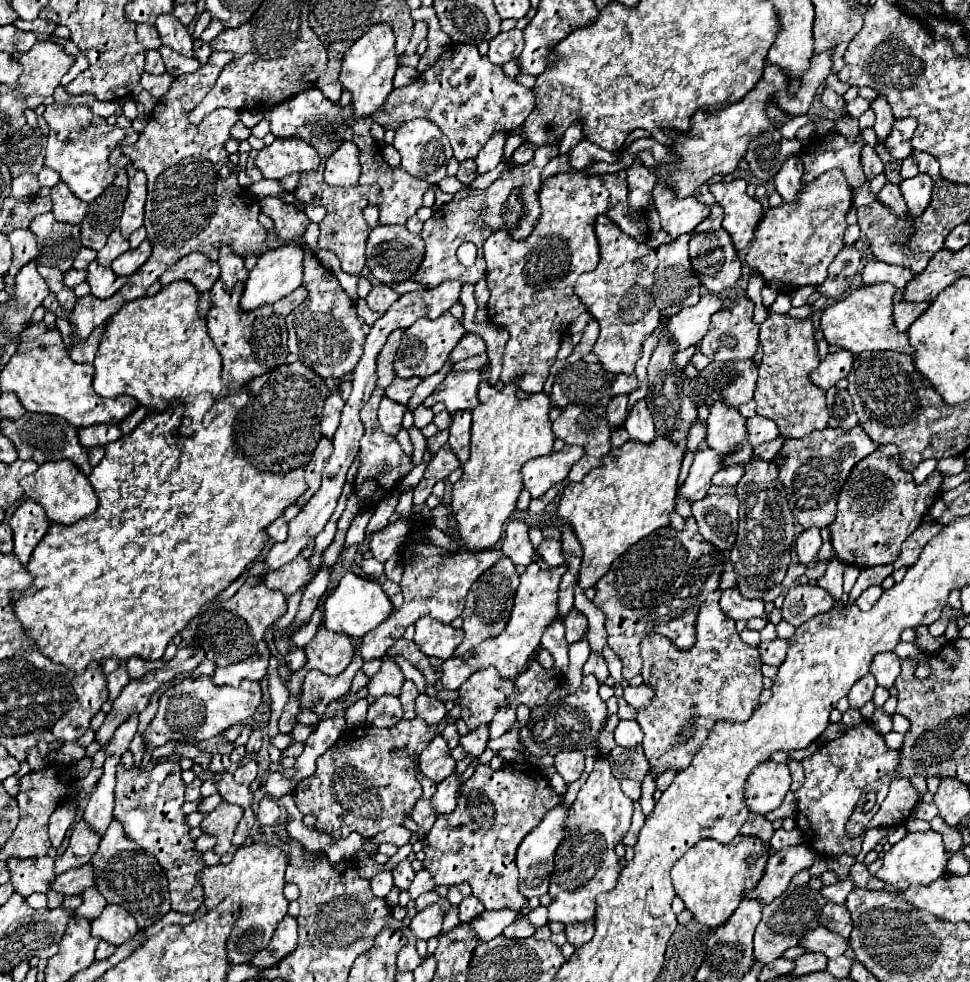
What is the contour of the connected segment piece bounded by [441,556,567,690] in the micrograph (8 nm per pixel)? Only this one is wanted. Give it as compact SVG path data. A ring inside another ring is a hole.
M533 556L533 562L521 574L521 584L515 594L515 606L509 618L507 628L497 636L489 638L483 644L471 648L463 658L449 658L443 662L441 684L447 690L457 690L475 670L495 666L503 678L513 678L539 648L541 636L555 620L559 620L559 582L567 572L567 566L547 566L539 556Z

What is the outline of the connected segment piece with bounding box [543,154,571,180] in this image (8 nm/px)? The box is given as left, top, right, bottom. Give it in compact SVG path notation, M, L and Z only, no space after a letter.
M559 154L557 158L553 158L545 170L543 170L543 180L547 180L549 176L553 174L563 174L563 172L569 172L571 170L571 164L569 164L569 156L567 154Z

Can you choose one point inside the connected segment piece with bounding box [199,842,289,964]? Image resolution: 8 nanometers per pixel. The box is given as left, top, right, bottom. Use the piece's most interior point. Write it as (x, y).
(255, 874)

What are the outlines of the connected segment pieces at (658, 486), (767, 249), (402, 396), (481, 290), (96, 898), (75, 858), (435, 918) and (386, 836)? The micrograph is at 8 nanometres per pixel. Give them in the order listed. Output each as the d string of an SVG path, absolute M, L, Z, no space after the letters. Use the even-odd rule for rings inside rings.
M657 432L653 442L641 444L629 440L621 448L613 448L605 458L605 466L593 468L581 482L569 482L559 504L559 522L573 526L583 546L583 564L579 586L593 588L605 576L611 562L629 546L649 536L657 528L669 526L669 516L675 512L677 478L687 442L671 442Z
M829 170L809 182L797 204L783 202L779 208L769 208L765 212L745 256L747 264L763 276L769 288L783 294L795 292L801 286L819 286L827 278L829 264L843 248L847 230L845 216L851 208L851 198L853 194L845 184L841 170Z
M395 376L395 380L385 388L387 398L391 398L391 400L395 400L399 404L407 404L409 398L411 398L411 394L413 394L413 390L417 388L419 382L421 380L405 380L405 378Z
M481 278L481 280L475 284L475 300L477 300L477 306L479 306L479 308L487 308L489 290L487 290L487 286L485 286L485 278Z
M89 888L89 890L85 890L85 902L75 910L75 914L77 914L79 918L93 920L93 918L97 918L97 916L103 912L105 906L107 906L107 902L105 902L105 898L97 892L97 888Z
M81 820L69 838L69 848L57 858L55 874L63 874L71 868L89 864L93 854L97 852L97 844L99 844L99 836L93 836L93 830Z
M437 904L437 906L429 906L429 908L421 910L421 912L413 918L411 930L413 930L415 936L421 938L421 940L435 938L435 936L439 936L439 932L441 932L443 916L445 916L445 912L439 908L439 904Z
M393 826L387 832L377 834L373 840L379 845L383 844L383 842L391 842L395 846L403 846L403 844L409 842L409 838L411 838L411 832L405 826Z

